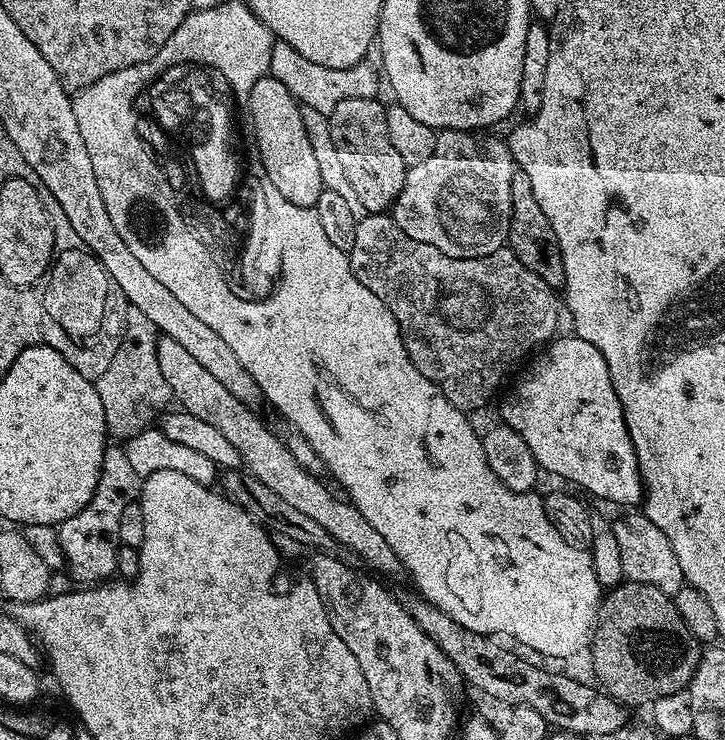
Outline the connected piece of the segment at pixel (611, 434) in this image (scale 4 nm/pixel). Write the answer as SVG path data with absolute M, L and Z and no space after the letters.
M562 336L553 339L539 353L540 361L532 376L526 377L501 402L500 416L504 419L501 421L522 434L522 442L530 446L530 454L534 454L537 465L543 471L561 476L566 482L573 480L578 487L585 488L590 495L600 500L609 500L612 504L628 504L624 506L639 505L644 499L644 482L640 478L638 458L626 430L624 411L612 385L606 358L602 358L598 346L590 346L590 342L580 336Z

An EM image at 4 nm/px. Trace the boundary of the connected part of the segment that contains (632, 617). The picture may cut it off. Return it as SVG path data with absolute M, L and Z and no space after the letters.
M625 579L623 583L609 587L603 593L596 615L596 628L590 641L592 668L596 671L595 683L609 696L619 700L621 705L650 706L658 698L666 698L666 694L685 691L692 683L701 651L700 641L694 638L694 634L690 634L690 630L686 630L686 622L682 622L682 614L678 614L675 599L658 590L658 586Z

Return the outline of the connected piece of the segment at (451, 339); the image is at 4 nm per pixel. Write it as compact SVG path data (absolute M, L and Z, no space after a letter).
M369 214L364 216L361 220L356 221L356 233L354 234L354 246L352 247L350 253L350 259L352 262L352 269L354 270L354 274L358 278L358 282L362 282L362 286L366 286L366 290L374 290L374 294L378 294L378 298L382 298L382 302L386 302L386 306L389 310L394 314L394 318L398 322L398 326L400 327L400 333L402 334L402 338L404 339L404 348L408 352L408 357L412 359L414 362L414 366L421 372L426 378L430 378L430 382L434 382L440 387L440 392L444 395L448 401L453 404L455 408L461 408L462 411L467 412L469 414L475 413L475 408L480 408L484 403L487 402L488 399L491 398L492 395L496 392L496 387L499 386L500 383L504 380L504 375L507 374L508 371L511 370L512 367L515 366L516 363L519 362L520 359L523 358L527 352L535 353L537 349L541 346L547 345L549 341L553 339L557 335L556 332L556 323L559 322L560 316L556 313L556 304L558 308L558 296L552 293L552 288L547 284L545 277L541 275L541 273L527 268L526 266L522 266L522 262L519 260L516 255L512 252L511 248L505 246L503 248L499 248L497 252L494 254L486 254L485 256L479 256L478 258L450 258L450 254L442 254L442 250L438 250L434 246L426 246L426 242L414 242L414 238L410 238L410 234L402 234L402 230L392 221L391 215L388 214Z

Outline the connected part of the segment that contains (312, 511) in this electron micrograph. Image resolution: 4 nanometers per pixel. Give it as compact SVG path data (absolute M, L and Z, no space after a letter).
M161 335L156 341L156 349L158 366L161 367L162 376L166 378L178 404L180 400L179 407L185 412L194 414L194 418L202 418L202 422L215 426L234 446L234 450L238 450L244 472L258 479L267 489L274 490L275 494L289 505L293 505L300 513L305 513L312 521L318 522L333 536L340 548L342 546L357 552L369 564L367 567L373 573L381 577L401 575L401 562L394 554L394 550L390 550L382 534L378 534L378 530L374 530L374 526L370 526L370 522L366 522L366 518L362 518L359 510L347 499L335 500L327 488L314 477L316 475L294 459L287 443L283 439L279 440L252 413L255 411L249 405L234 398L234 394L230 394L230 390L226 390L226 386L222 386L222 382L218 382L214 374L206 371L181 344L174 342L174 338Z

